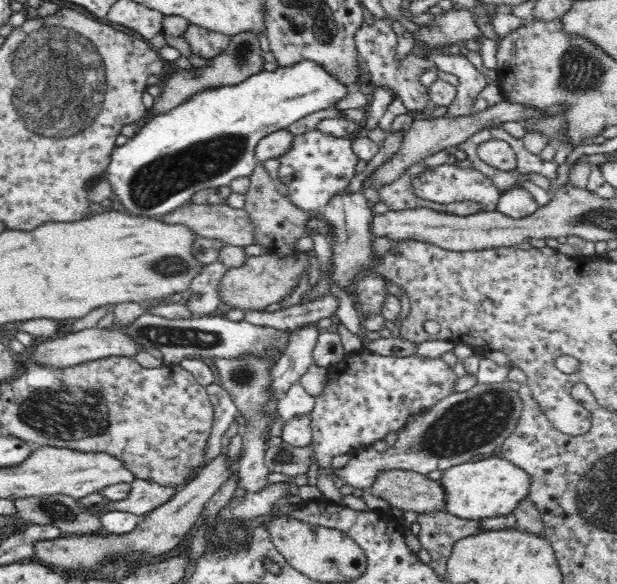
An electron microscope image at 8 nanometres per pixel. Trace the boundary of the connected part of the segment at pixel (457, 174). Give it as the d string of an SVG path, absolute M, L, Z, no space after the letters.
M439 165L425 170L411 178L410 188L416 196L427 202L446 203L456 199L475 201L476 204L484 205L484 212L497 209L501 191L494 186L494 182L482 172L470 168L462 168L455 165Z

